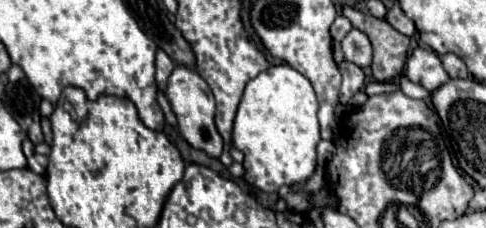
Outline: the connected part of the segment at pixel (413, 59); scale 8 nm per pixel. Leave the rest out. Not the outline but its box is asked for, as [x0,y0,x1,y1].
[405,48,449,92]

